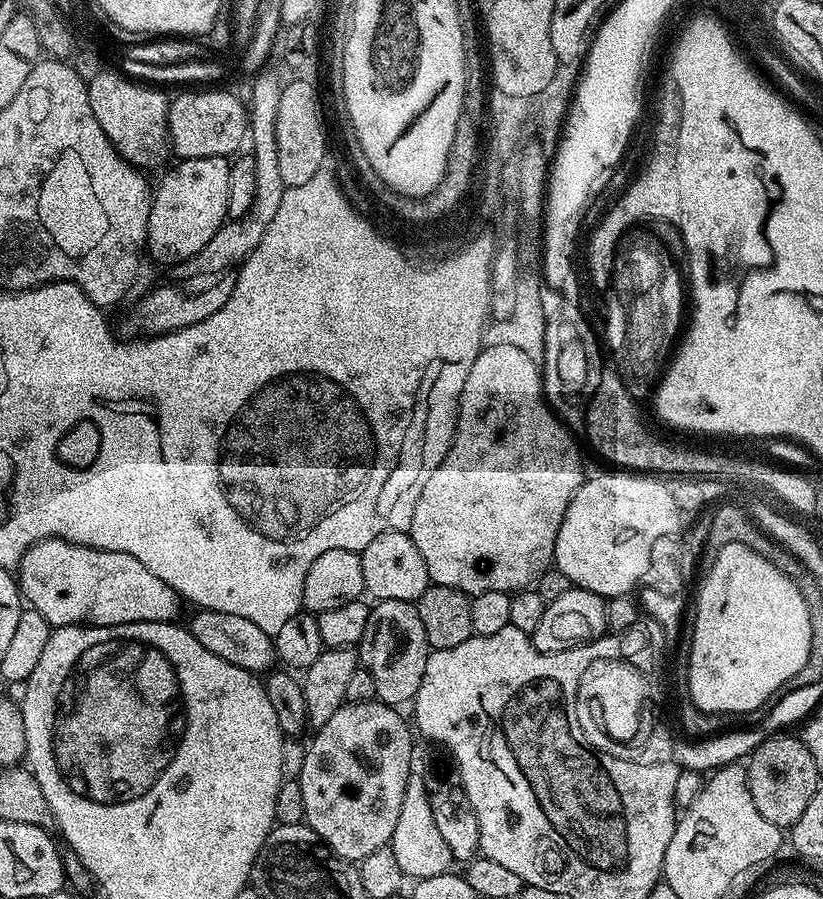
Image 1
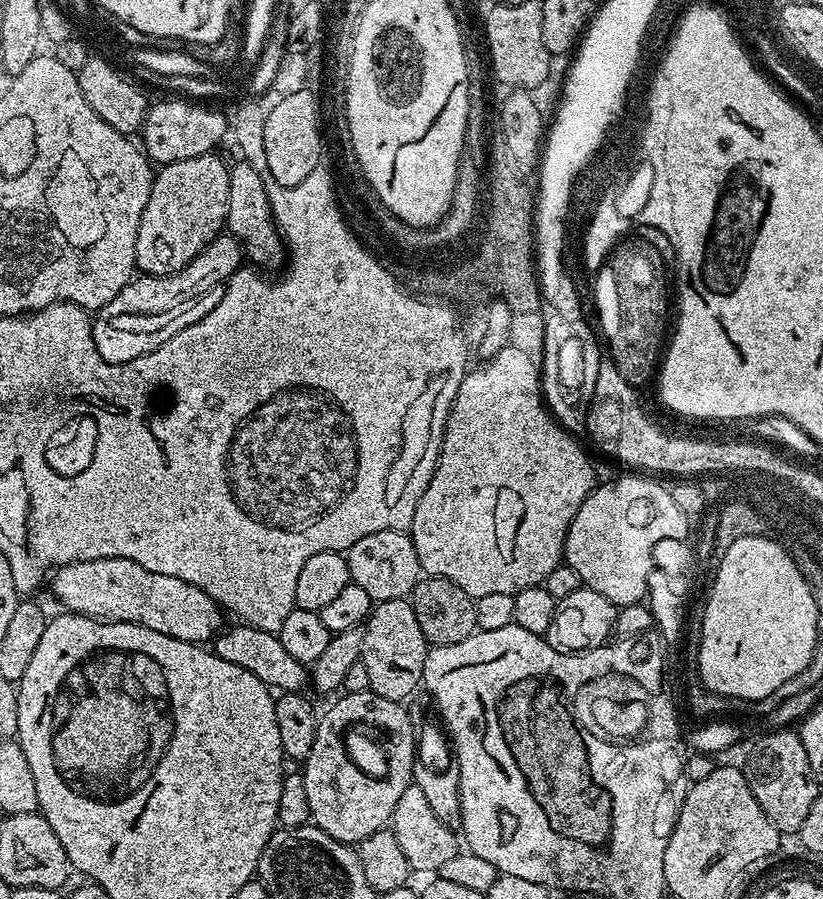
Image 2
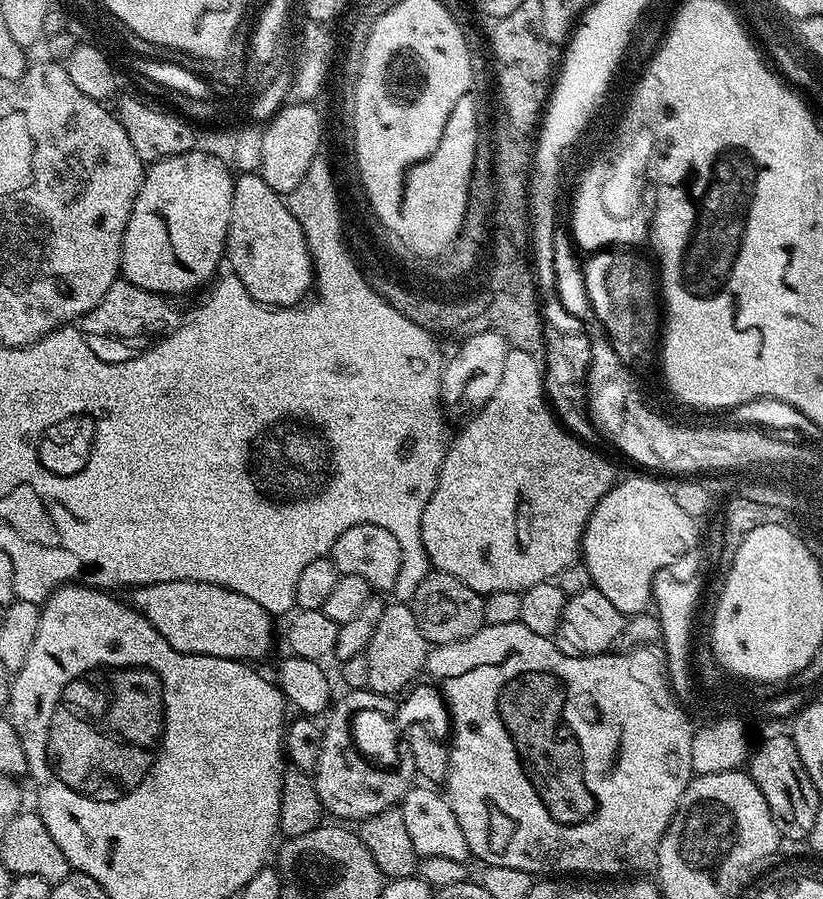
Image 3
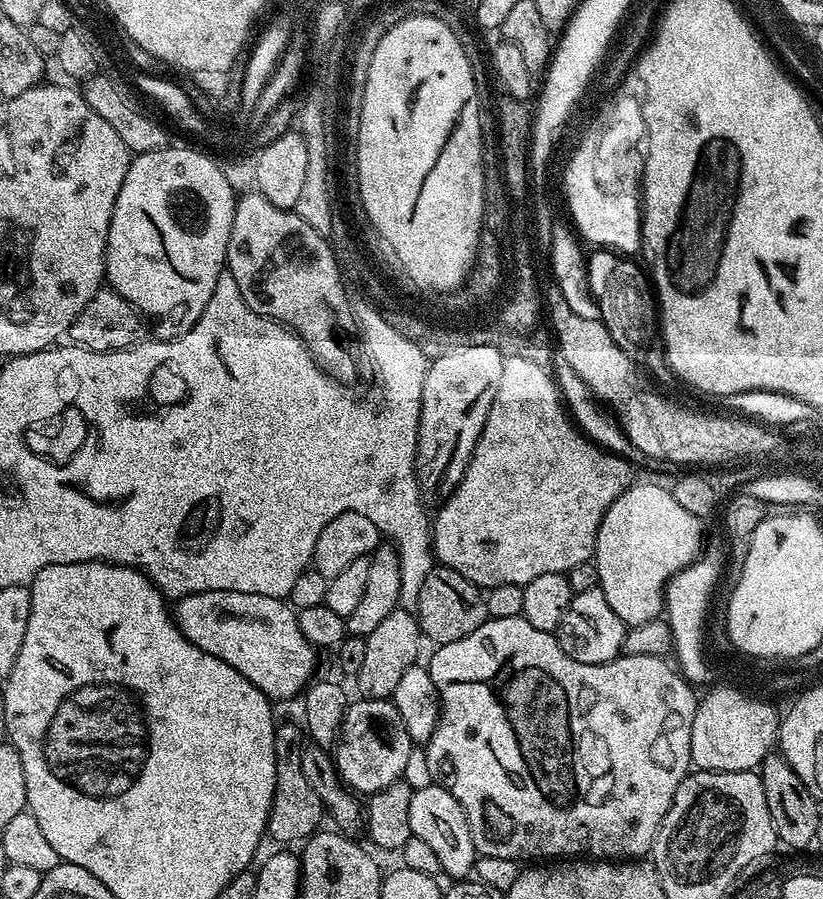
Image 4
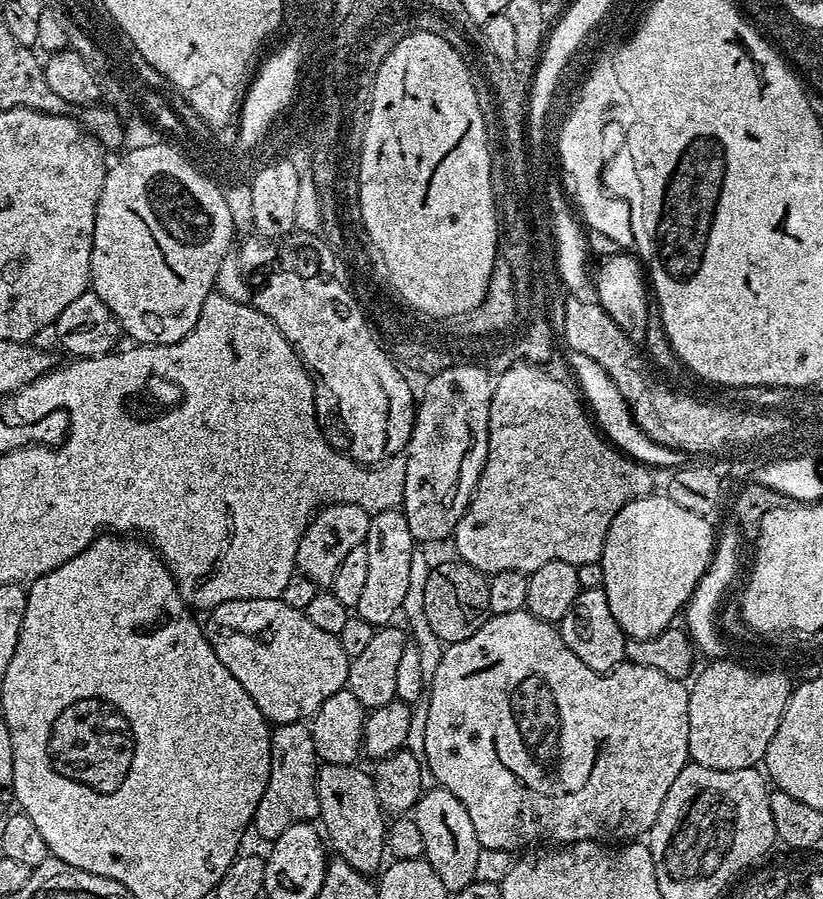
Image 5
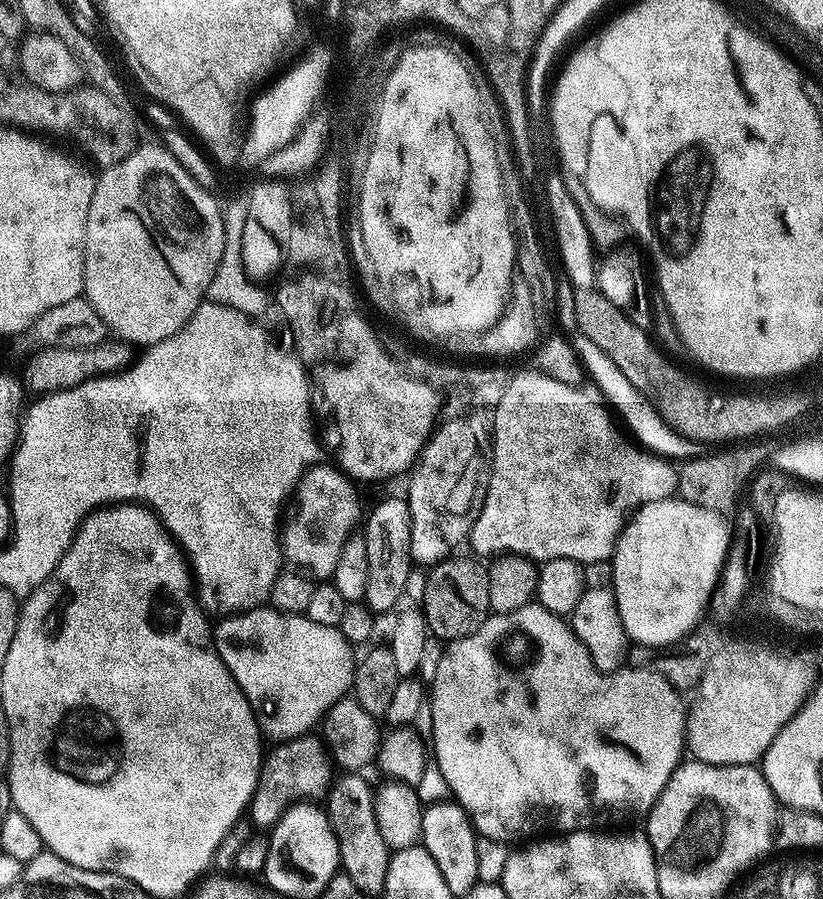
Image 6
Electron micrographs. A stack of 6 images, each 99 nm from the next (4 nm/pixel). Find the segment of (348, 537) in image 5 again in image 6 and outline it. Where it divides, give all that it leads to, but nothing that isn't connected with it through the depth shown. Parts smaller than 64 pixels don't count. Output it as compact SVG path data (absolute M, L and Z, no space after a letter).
M317 462L300 477L294 489L292 505L287 505L282 516L280 533L280 551L289 565L300 570L307 570L316 578L331 578L334 566L338 566L338 554L348 537L353 535L352 528L361 523L360 496L356 493L357 485L340 471L325 462Z

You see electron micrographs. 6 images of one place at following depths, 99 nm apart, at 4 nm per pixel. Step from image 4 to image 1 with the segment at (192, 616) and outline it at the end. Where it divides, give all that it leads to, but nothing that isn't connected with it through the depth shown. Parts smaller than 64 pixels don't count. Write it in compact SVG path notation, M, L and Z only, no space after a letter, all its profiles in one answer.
M53 538L37 540L30 544L22 554L18 565L18 583L20 595L30 603L31 611L42 614L46 622L53 628L70 626L71 624L87 624L94 628L102 626L118 626L143 620L175 621L180 612L182 598L162 578L154 578L138 558L121 552L111 552L101 548L91 548L81 544L72 544L68 540Z

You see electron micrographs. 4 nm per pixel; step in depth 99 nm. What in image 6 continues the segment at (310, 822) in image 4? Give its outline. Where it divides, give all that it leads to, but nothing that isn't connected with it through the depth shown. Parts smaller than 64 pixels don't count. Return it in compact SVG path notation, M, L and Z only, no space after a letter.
M309 734L275 745L272 753L263 757L258 774L258 786L252 795L250 817L258 827L271 829L292 804L312 802L327 797L334 783L334 761L328 754L328 746L319 735Z

